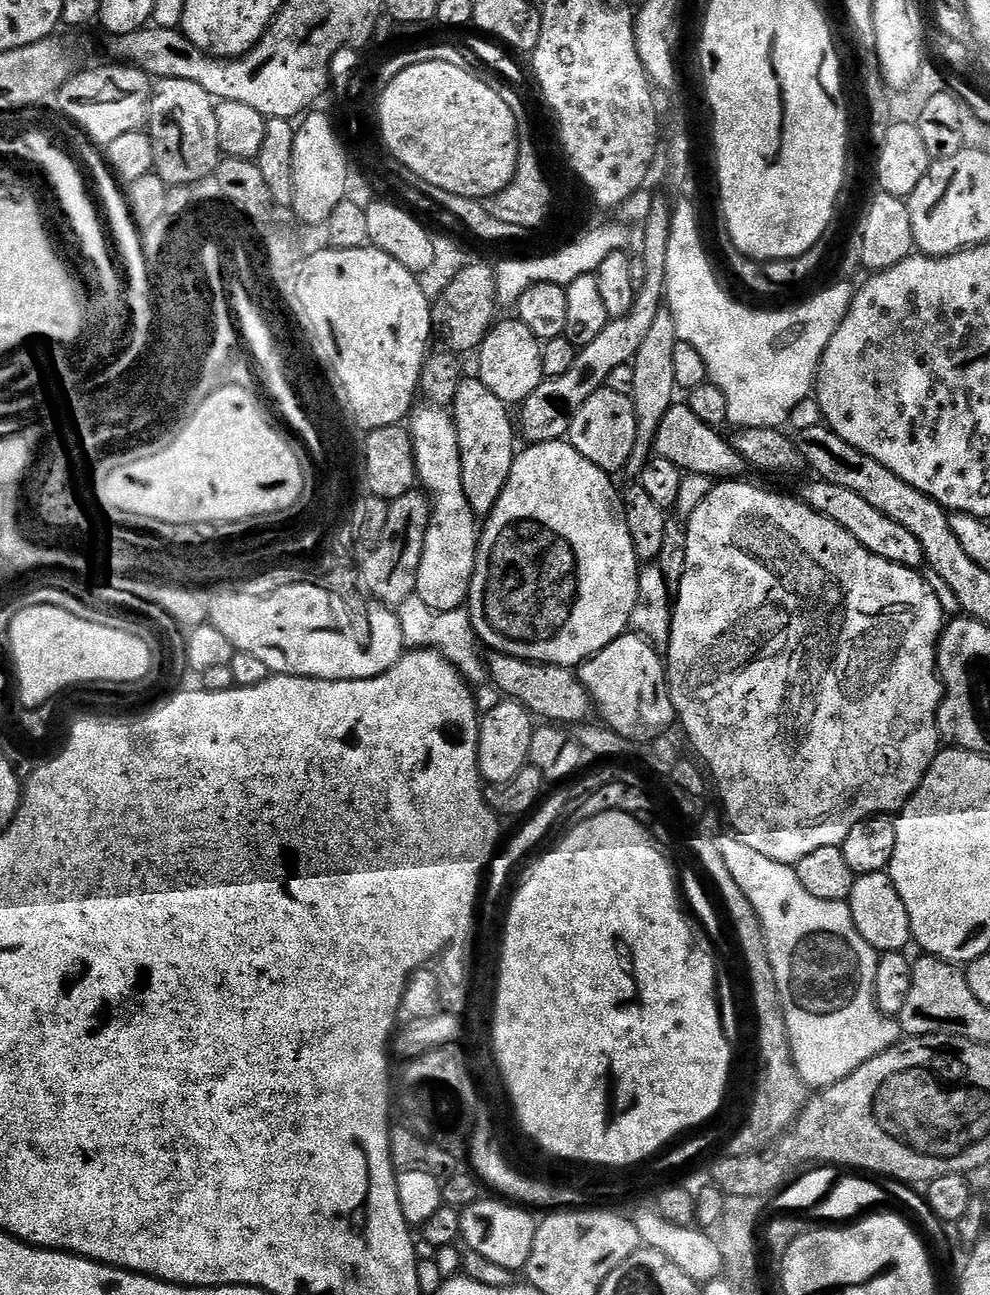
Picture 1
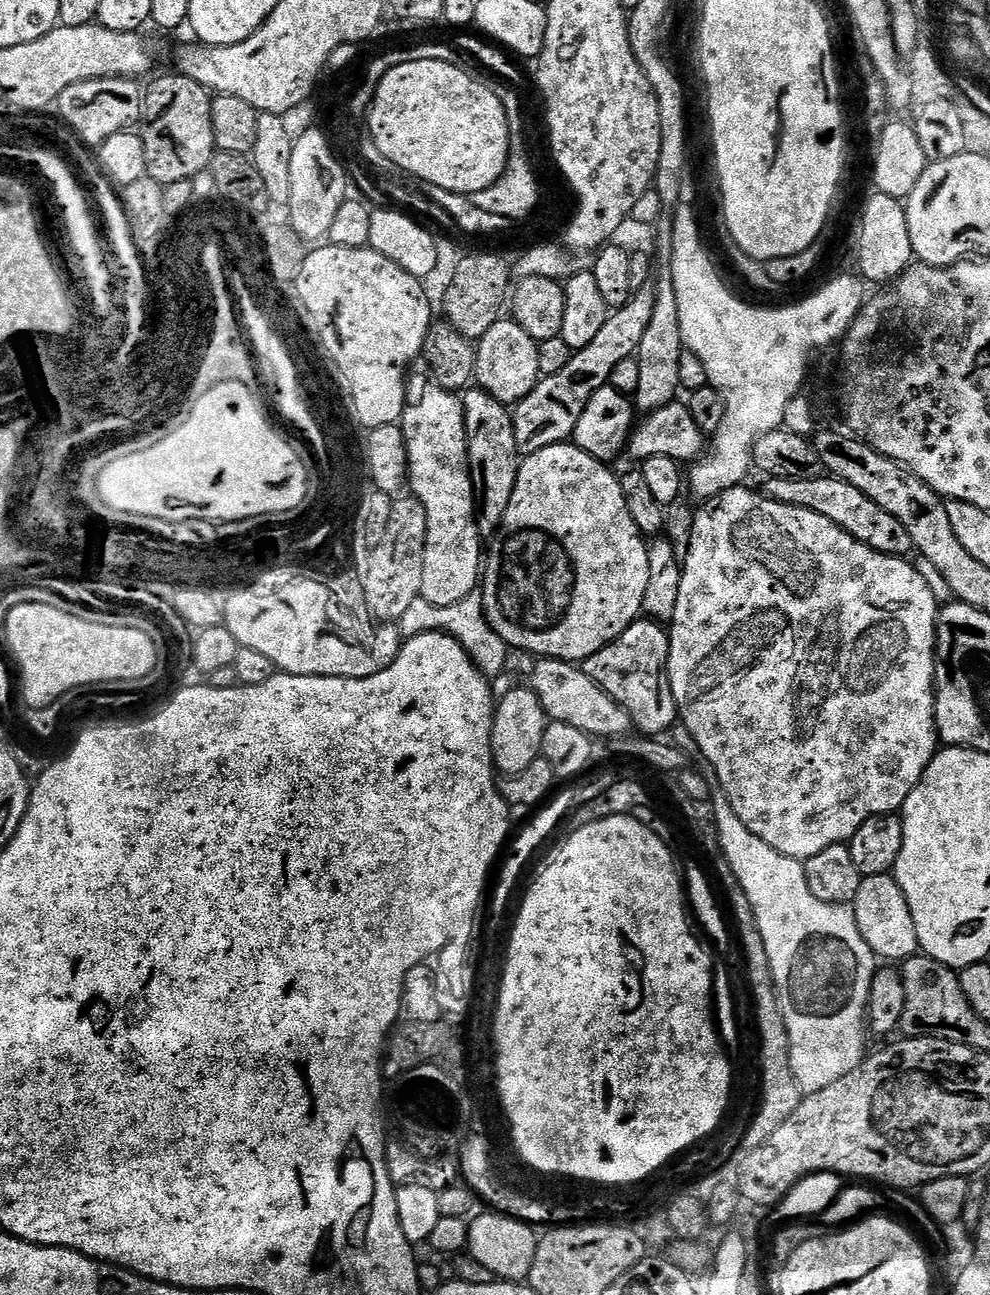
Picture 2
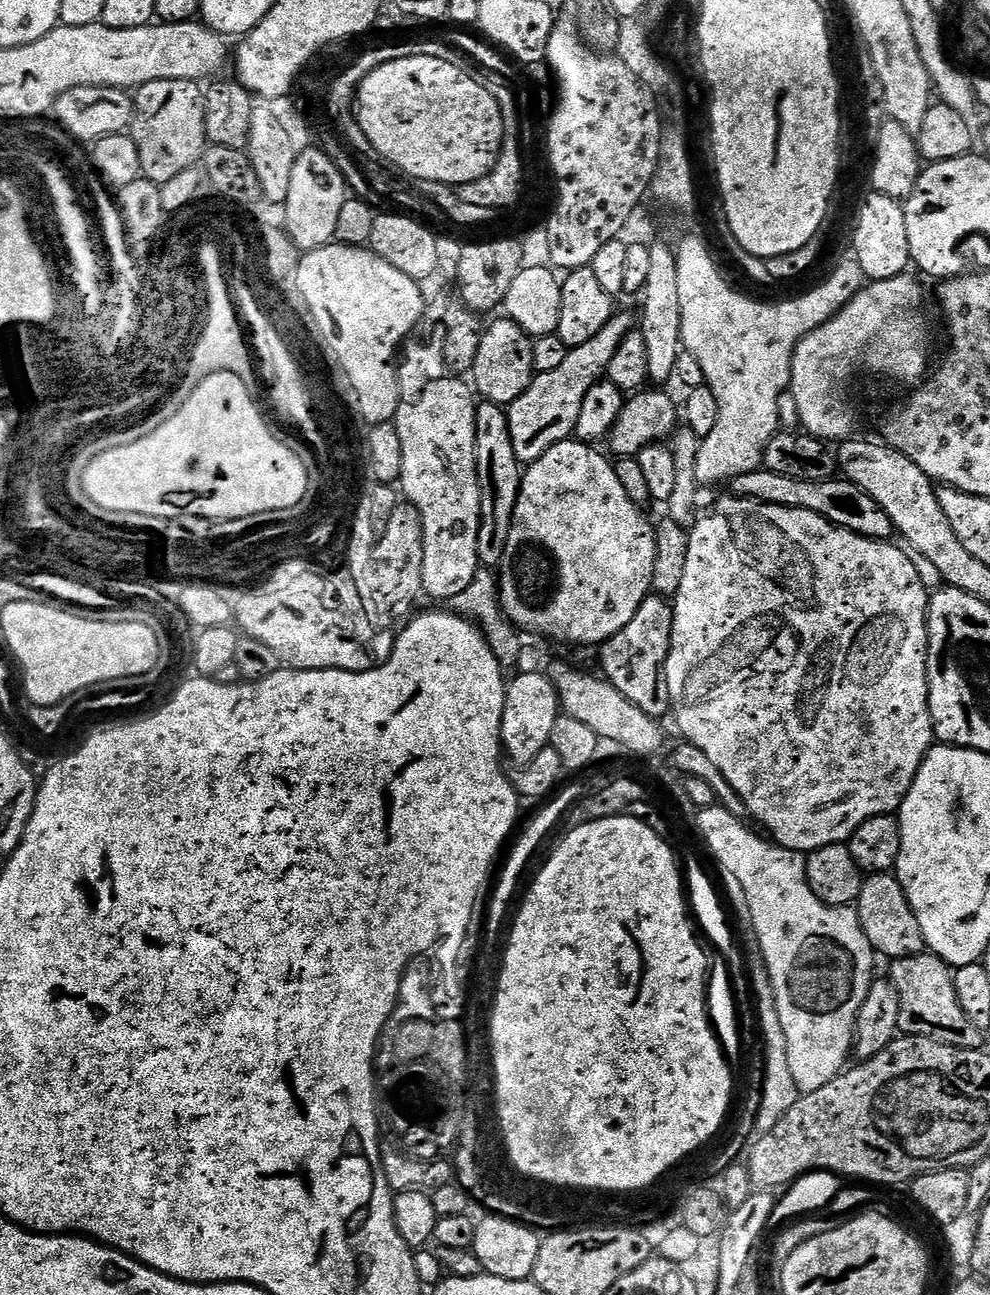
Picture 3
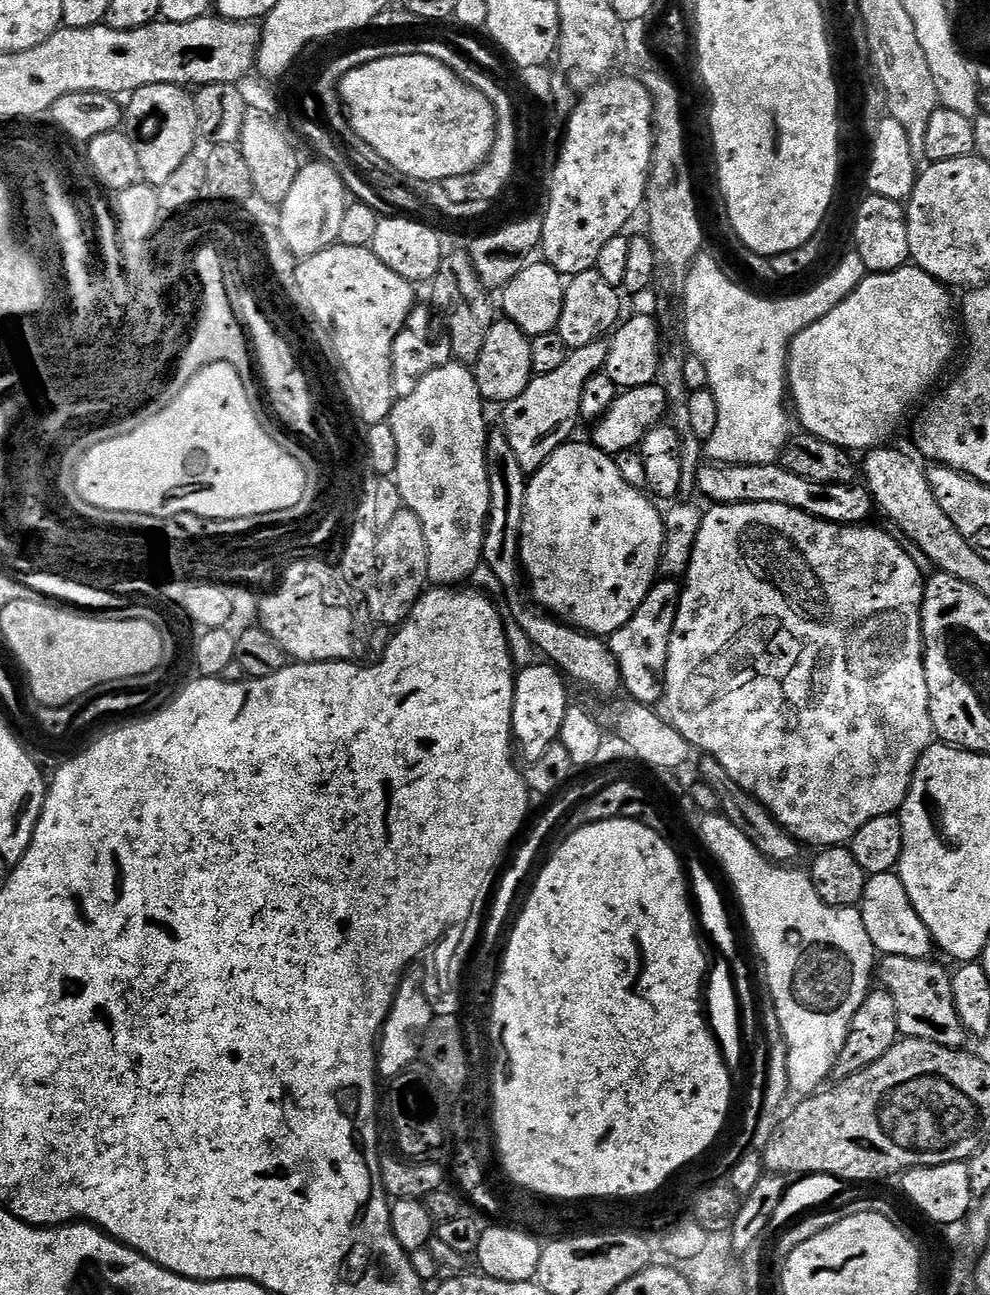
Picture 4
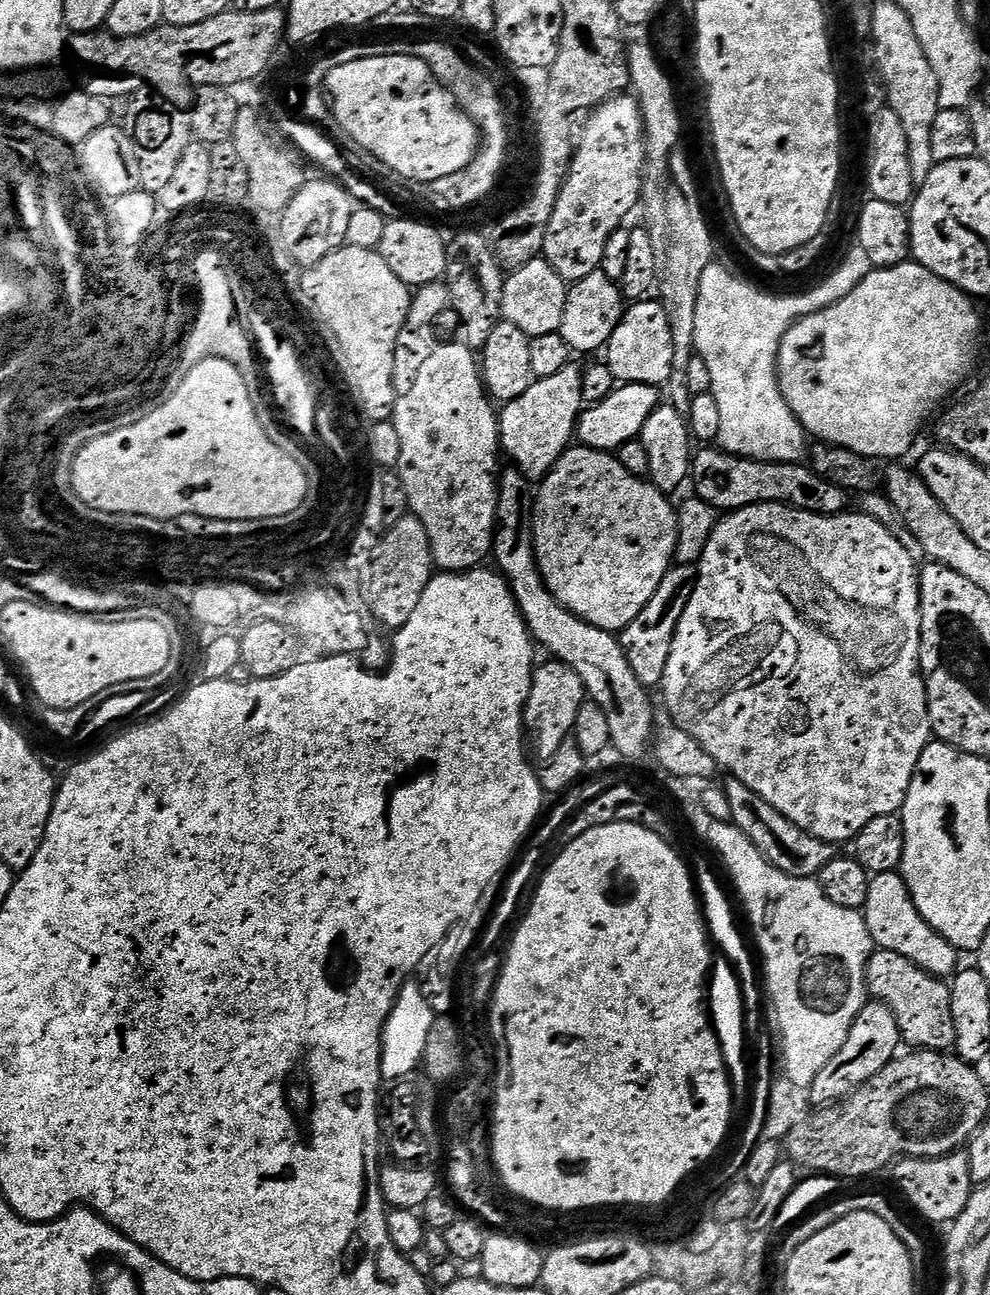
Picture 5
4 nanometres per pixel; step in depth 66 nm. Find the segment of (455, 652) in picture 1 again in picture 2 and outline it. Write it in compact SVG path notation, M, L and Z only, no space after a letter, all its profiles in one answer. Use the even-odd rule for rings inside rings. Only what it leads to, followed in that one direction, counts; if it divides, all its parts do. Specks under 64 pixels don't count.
M480 590L466 594L466 598L462 598L462 602L454 602L454 606L434 606L422 599L415 600L398 621L398 631L404 638L423 632L444 632L447 636L454 637L489 678L495 678L508 664L508 643L490 626L484 613L484 594Z

